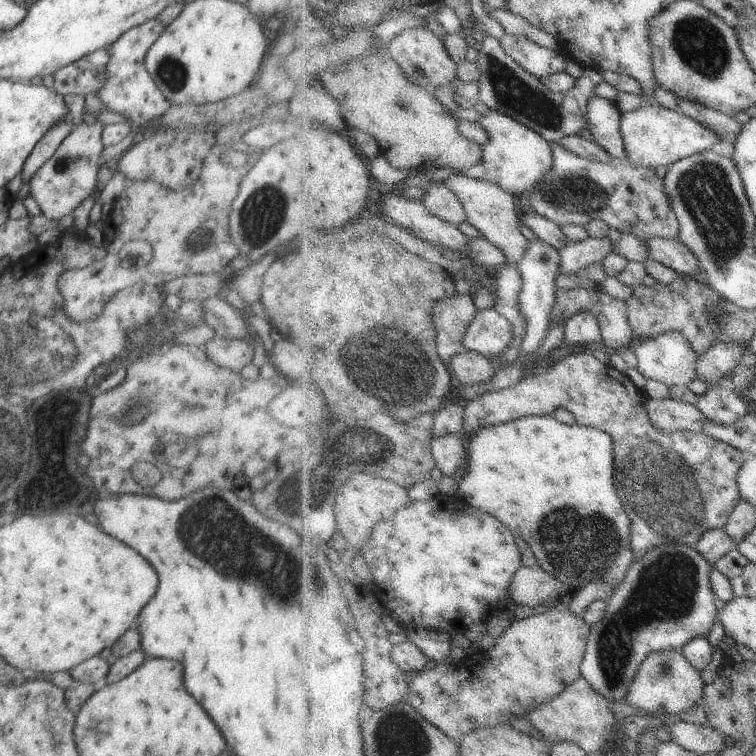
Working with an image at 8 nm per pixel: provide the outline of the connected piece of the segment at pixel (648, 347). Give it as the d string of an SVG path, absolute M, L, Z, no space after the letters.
M667 332L658 338L637 343L633 349L639 360L638 369L648 380L656 379L675 387L690 386L699 378L700 356L692 341L683 332Z

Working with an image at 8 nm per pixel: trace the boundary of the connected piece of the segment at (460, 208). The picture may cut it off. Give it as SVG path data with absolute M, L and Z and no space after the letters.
M438 185L429 190L423 197L428 208L436 215L456 226L468 221L467 210L456 191L448 185Z

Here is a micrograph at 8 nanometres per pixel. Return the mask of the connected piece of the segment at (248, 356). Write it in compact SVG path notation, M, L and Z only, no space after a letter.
M214 336L203 347L212 362L224 368L230 368L235 372L252 363L253 346L246 339L231 339Z

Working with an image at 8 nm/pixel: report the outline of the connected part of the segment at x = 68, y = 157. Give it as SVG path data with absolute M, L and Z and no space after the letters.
M96 120L92 124L82 121L68 133L56 152L30 177L31 196L38 204L44 220L58 221L89 196L97 183L99 165L102 161L101 132L104 126Z

